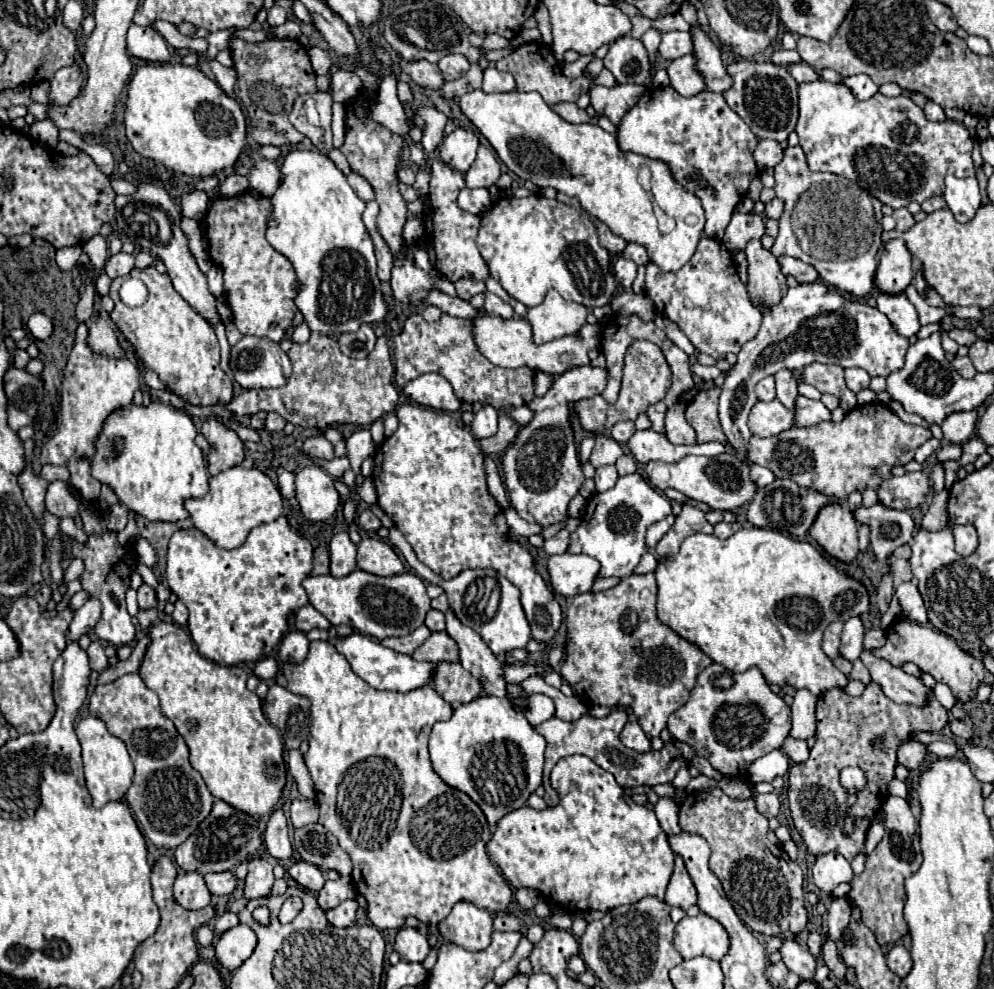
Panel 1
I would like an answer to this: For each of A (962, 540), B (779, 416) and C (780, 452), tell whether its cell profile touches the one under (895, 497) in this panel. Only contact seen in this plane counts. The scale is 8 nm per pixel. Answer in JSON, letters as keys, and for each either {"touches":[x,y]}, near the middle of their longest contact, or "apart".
{"A":"apart","B":"apart","C":{"touches":[881,481]}}

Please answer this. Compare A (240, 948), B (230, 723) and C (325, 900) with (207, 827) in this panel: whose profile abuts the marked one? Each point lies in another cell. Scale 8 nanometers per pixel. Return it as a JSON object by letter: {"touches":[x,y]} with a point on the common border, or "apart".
{"A":"apart","B":{"touches":[236,808]},"C":"apart"}

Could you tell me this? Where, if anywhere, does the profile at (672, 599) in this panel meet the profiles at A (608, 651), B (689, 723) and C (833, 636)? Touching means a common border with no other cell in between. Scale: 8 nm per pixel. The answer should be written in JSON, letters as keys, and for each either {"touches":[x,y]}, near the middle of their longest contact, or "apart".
{"A":{"touches":[671,628]},"B":{"touches":[744,671]},"C":{"touches":[822,638]}}

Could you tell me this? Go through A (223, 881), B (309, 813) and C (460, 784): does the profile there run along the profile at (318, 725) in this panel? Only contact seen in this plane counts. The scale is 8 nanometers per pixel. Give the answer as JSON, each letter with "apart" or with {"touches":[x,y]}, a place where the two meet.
{"A":"apart","B":{"touches":[318,809]},"C":{"touches":[447,783]}}

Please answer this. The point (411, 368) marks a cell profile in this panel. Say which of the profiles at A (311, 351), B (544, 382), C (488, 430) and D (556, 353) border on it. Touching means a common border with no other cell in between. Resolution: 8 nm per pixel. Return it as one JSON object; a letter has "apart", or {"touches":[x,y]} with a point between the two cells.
{"A":{"touches":[394,366]},"B":{"touches":[533,383]},"C":{"touches":[492,406]},"D":{"touches":[488,359]}}

